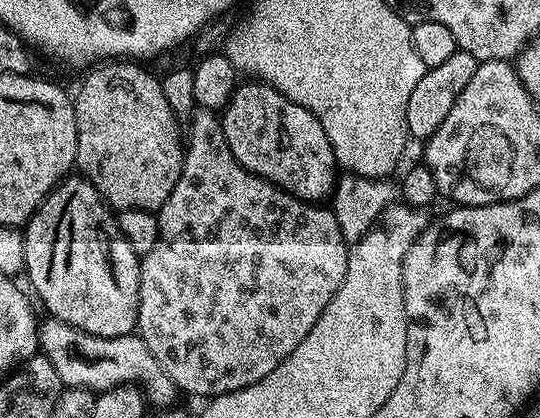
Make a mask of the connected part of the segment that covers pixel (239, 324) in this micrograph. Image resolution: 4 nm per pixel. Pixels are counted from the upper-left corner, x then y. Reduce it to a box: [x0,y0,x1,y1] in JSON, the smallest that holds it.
[136,109,350,399]

